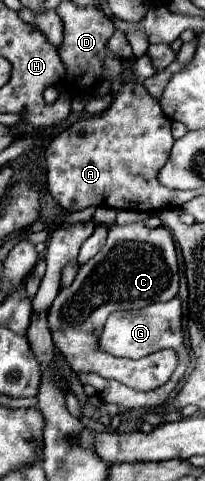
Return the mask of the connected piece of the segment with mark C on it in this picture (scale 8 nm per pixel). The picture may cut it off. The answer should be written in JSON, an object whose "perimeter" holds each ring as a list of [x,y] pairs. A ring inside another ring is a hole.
{"perimeter":[[[145,220],[131,224],[113,224],[109,228],[107,244],[83,266],[71,286],[61,288],[53,300],[47,322],[53,336],[53,344],[59,354],[69,362],[75,374],[95,372],[103,378],[113,378],[129,384],[137,390],[153,390],[165,384],[177,368],[177,352],[161,350],[151,356],[131,360],[119,358],[103,352],[99,346],[99,336],[103,332],[105,320],[117,310],[135,310],[155,302],[167,302],[177,296],[179,270],[177,252],[169,228],[149,228]]]}

